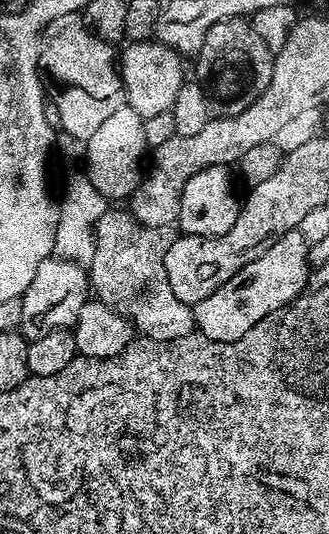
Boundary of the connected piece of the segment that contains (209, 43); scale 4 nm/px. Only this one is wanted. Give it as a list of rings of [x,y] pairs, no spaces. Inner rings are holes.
[[[240,17],[220,21],[211,27],[211,31],[207,31],[203,39],[203,47],[195,57],[196,76],[214,98],[222,97],[225,101],[237,101],[240,97],[254,99],[271,81],[274,50],[261,36],[260,28],[249,23]]]

